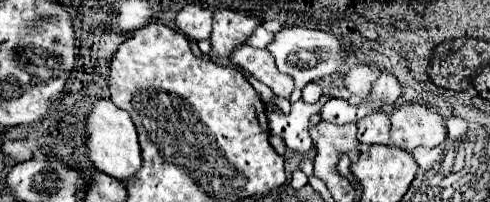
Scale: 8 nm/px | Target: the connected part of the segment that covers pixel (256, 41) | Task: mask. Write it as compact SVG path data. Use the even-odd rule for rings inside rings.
M258 27L250 37L248 37L248 45L252 45L252 47L268 47L270 45L270 41L272 41L272 37L274 37L274 33L270 31L270 29L264 29L264 27Z

